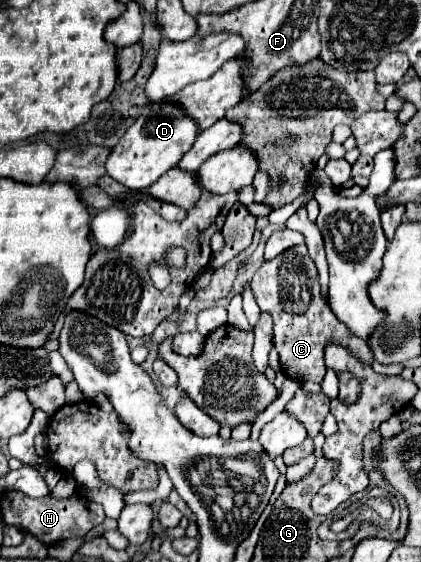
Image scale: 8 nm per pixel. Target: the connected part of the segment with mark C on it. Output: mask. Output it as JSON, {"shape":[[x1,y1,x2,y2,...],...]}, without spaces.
{"shape":[[304,244,292,246,278,254,274,260,264,262,262,268,254,274,250,286,260,310,270,312,274,318,274,348,280,354,280,368,288,378,300,382,312,380,320,384,326,374,326,342,340,342,342,346,348,346,362,362,372,362,372,352,368,350,366,342,352,334,324,302,316,278,316,266,312,258,308,258]]}

